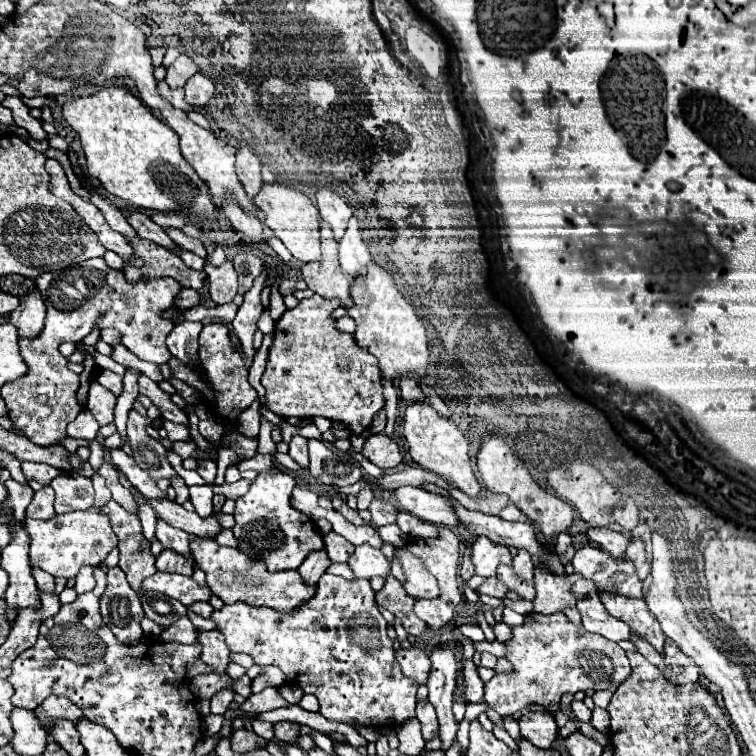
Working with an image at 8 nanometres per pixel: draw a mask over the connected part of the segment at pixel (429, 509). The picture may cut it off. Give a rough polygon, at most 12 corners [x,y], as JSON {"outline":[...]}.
{"outline":[[420,487],[394,491],[400,507],[422,521],[458,525],[452,505]]}

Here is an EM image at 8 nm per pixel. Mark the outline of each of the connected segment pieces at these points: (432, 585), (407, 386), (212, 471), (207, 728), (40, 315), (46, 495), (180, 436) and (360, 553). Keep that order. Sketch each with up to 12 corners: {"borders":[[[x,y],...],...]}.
{"borders":[[[396,549],[410,597],[434,599],[436,579],[412,553]],[[410,377],[400,381],[400,395],[408,403],[426,399],[418,383]],[[198,459],[196,469],[206,483],[214,483],[216,461]],[[209,714],[204,718],[205,737],[214,736],[224,723],[223,715]],[[40,291],[24,295],[10,313],[22,339],[42,333],[46,305]],[[44,487],[34,493],[26,517],[54,517],[54,491]],[[163,420],[170,441],[187,441],[187,426]],[[366,543],[354,547],[348,567],[354,577],[386,577],[390,561]]]}

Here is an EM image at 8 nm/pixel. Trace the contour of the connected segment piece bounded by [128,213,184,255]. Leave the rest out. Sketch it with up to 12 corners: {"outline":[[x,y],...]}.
{"outline":[[144,213],[128,215],[138,237],[150,239],[170,253],[184,251]]}

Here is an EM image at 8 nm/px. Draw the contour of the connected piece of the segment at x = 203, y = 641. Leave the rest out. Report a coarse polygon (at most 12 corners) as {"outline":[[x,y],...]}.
{"outline":[[218,629],[198,631],[200,661],[226,673],[230,649]]}

